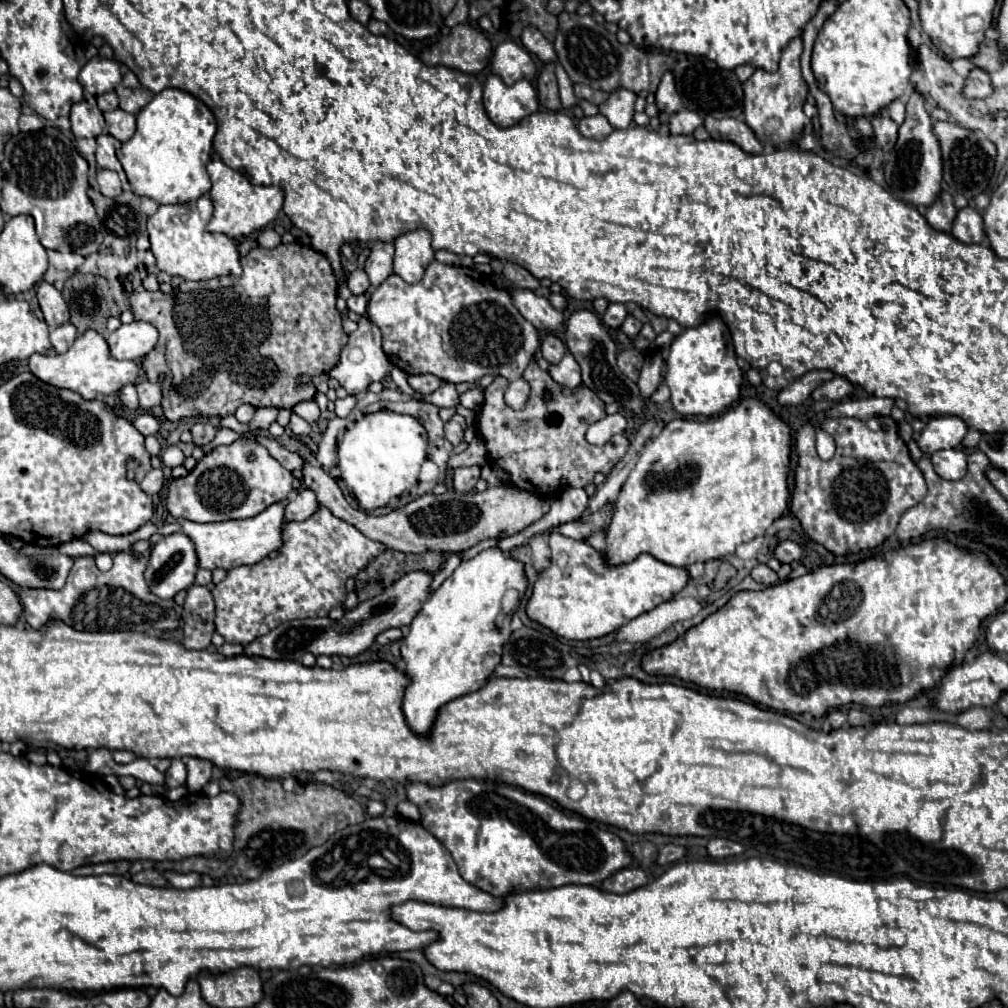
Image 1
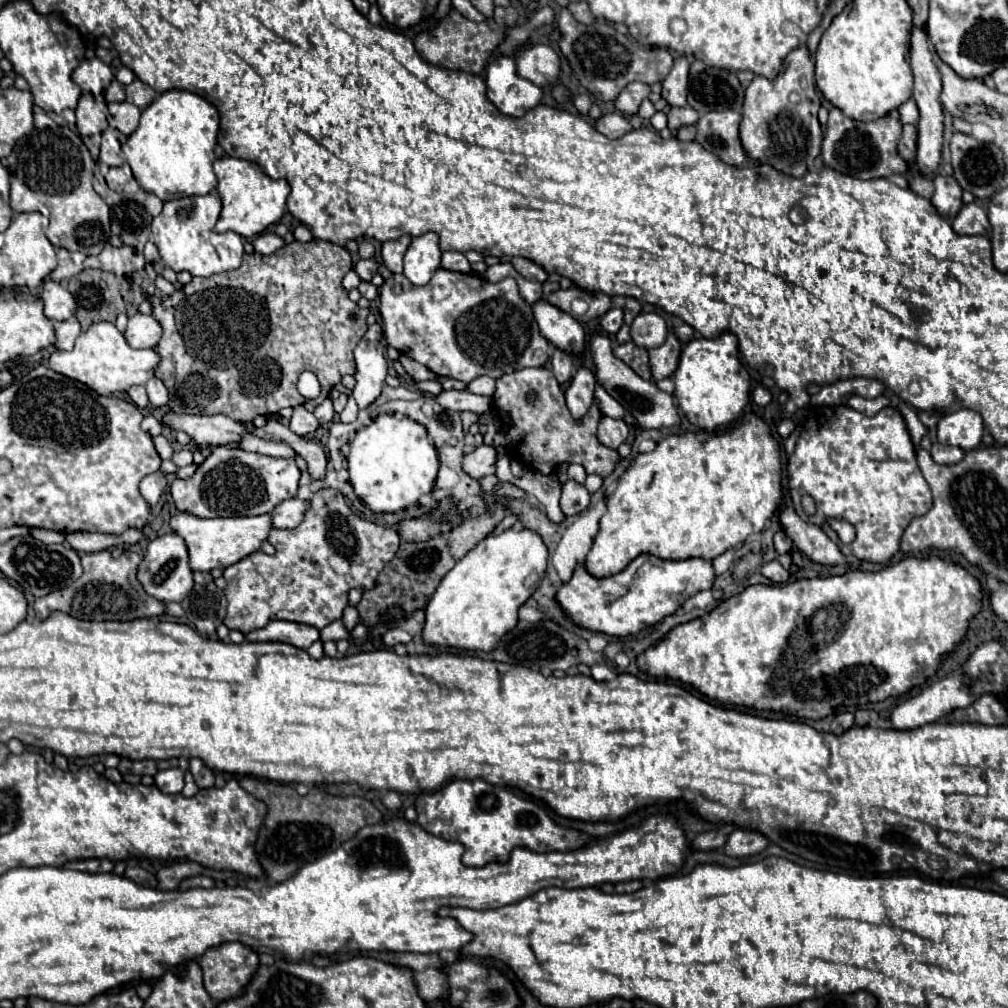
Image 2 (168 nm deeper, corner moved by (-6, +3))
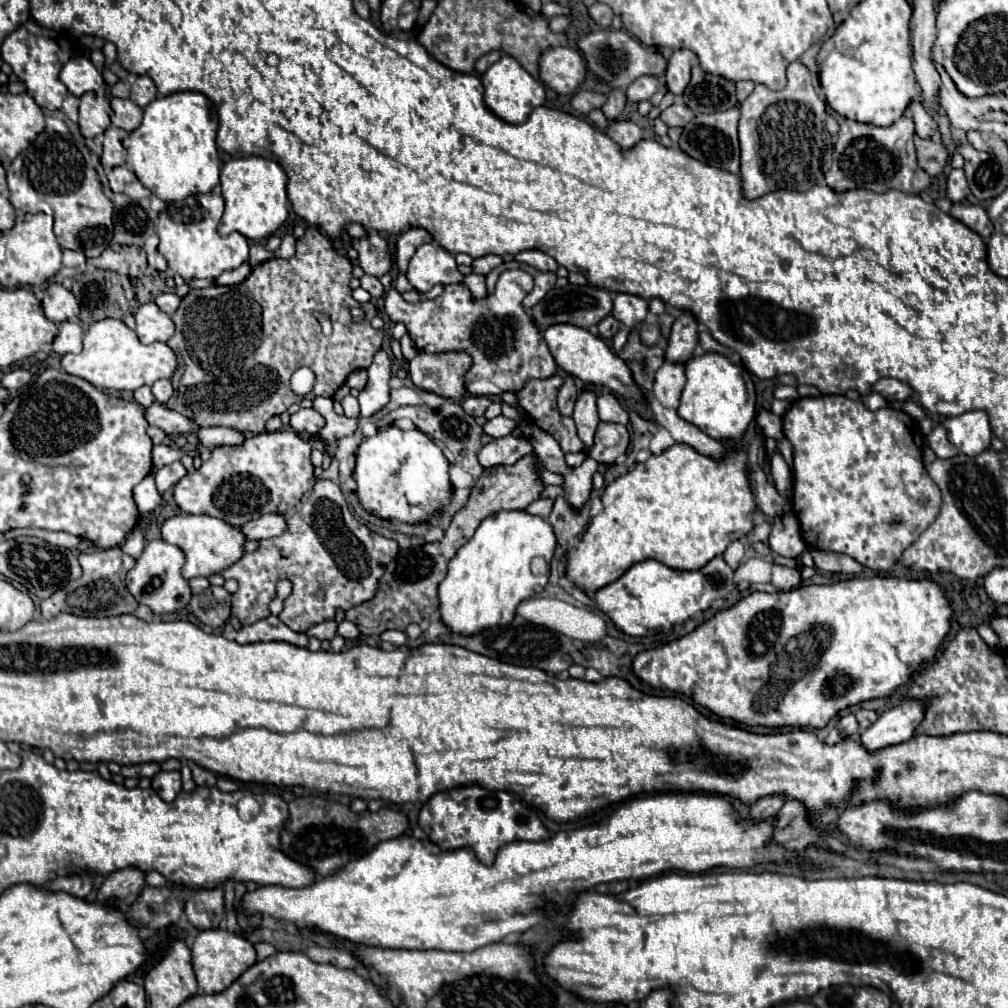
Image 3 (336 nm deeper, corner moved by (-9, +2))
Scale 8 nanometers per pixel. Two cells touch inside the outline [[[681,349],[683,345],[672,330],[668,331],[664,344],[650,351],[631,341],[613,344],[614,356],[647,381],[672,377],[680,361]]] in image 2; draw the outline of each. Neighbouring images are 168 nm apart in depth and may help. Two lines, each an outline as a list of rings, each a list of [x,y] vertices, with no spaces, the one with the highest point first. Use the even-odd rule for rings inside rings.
[[[672,330],[668,331],[664,344],[650,349],[649,362],[653,381],[672,377],[680,361],[681,349],[683,349],[683,345]]]
[[[628,341],[624,344],[614,343],[613,354],[632,368],[637,376],[647,381],[653,381],[651,366],[649,362],[649,350],[636,346],[634,342]]]

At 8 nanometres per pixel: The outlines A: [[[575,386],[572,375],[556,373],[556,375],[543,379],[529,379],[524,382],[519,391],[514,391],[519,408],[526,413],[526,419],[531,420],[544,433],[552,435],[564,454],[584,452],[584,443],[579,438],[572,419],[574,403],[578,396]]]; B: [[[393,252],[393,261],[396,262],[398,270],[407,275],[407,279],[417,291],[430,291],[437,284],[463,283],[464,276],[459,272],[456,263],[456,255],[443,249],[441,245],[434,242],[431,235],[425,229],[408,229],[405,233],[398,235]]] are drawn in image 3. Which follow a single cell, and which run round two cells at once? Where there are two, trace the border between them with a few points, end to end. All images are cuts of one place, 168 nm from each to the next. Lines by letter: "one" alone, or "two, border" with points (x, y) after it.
A: two, border (564, 375), (558, 388), (557, 408), (562, 414), (571, 416)
B: two, border (432, 241), (425, 241), (412, 254), (408, 260), (406, 273)

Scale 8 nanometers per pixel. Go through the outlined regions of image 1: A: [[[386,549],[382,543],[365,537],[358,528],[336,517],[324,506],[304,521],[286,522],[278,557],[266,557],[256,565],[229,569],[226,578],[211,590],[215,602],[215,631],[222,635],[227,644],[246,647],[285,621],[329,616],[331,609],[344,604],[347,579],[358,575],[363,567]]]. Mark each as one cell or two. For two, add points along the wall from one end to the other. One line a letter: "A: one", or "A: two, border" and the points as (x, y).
A: one

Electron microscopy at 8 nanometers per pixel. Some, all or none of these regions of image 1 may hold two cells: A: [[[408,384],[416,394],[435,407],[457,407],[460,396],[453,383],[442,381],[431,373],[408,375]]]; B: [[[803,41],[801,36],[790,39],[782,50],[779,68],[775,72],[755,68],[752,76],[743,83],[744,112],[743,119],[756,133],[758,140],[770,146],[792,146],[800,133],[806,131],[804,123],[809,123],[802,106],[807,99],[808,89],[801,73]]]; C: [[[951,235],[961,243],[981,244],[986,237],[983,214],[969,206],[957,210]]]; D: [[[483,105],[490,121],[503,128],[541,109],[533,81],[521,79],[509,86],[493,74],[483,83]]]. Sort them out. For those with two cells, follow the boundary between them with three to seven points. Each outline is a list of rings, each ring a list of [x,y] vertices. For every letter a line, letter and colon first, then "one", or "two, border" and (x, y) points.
A: two, border (445, 382), (432, 392), (420, 397)
B: one
C: one
D: one

